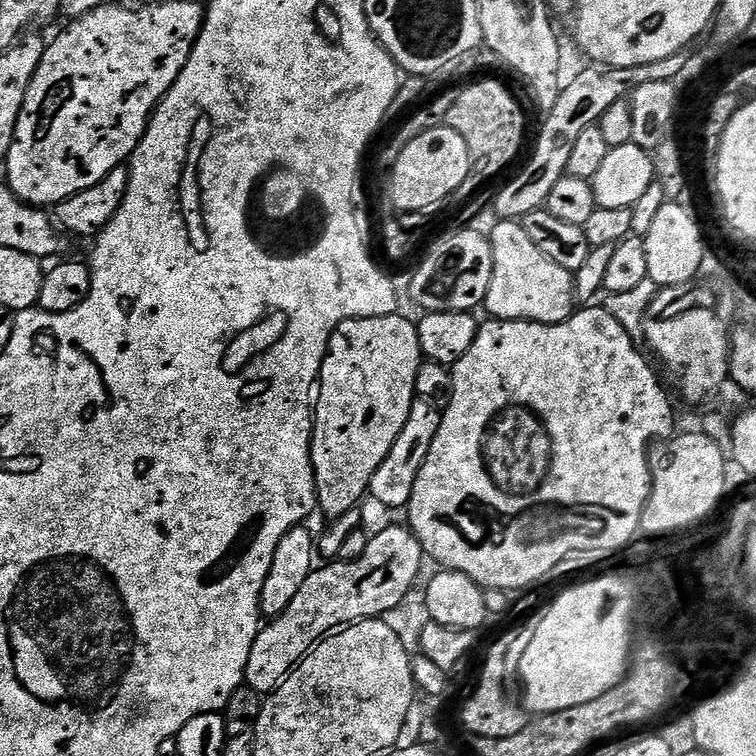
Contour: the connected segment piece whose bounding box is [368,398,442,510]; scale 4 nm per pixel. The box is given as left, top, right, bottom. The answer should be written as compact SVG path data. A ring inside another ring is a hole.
M413 400L410 406L410 418L406 418L406 426L402 426L402 434L398 434L398 442L390 446L390 454L386 454L386 462L378 466L368 491L371 499L376 499L384 508L407 509L410 494L414 494L414 482L418 478L418 470L422 470L422 462L426 462L426 454L430 454L430 445L434 442L434 434L438 434L442 408L437 401Z

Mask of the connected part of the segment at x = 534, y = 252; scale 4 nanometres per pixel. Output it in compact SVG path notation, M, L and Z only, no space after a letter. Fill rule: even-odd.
M500 220L493 226L492 232L490 231L490 239L492 241L492 253L494 254L494 274L490 278L490 290L483 303L483 307L485 309L488 308L487 315L489 317L498 320L533 320L534 322L542 322L543 324L557 324L572 315L574 305L577 303L573 273L562 270L562 266L558 266L558 262L550 262L550 258L546 258L546 254L542 254L542 250L538 250L538 246L534 246L534 242L527 236L523 223L514 220Z

